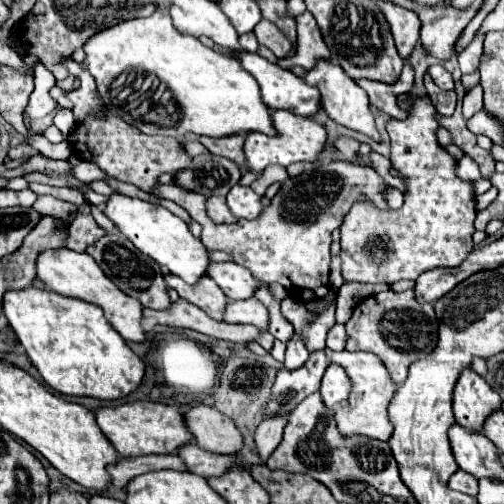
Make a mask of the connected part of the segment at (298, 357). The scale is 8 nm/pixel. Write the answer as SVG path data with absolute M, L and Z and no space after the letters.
M293 335L293 339L289 339L287 343L287 353L285 353L285 367L287 369L297 369L301 367L305 361L309 359L309 351L305 347L305 341L301 335Z

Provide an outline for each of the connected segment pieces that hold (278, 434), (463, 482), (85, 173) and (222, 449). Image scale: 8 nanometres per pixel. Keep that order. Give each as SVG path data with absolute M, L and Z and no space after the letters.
M267 417L259 427L257 427L257 449L263 459L269 459L269 455L275 451L275 447L281 443L283 429L285 429L287 419L285 417Z
M461 469L455 471L455 475L449 479L449 487L455 491L461 491L461 493L467 493L471 497L477 495L477 479Z
M83 161L83 163L75 165L75 167L71 167L69 173L75 179L79 179L81 183L93 183L93 181L105 181L107 179L105 171L101 171L95 163L89 163L89 161Z
M197 405L185 413L185 421L201 449L213 453L237 453L243 447L243 435L233 419L215 407Z

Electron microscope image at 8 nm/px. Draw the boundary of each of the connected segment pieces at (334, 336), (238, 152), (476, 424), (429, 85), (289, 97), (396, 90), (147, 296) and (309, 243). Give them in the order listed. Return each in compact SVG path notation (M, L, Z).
M335 325L327 335L327 349L331 349L331 351L345 349L345 339L347 339L347 335L345 335L343 325Z
M233 135L225 139L209 139L209 137L197 137L213 155L221 155L237 163L241 169L245 169L245 155L243 155L243 143L245 135Z
M465 369L455 385L455 393L453 393L453 411L455 411L455 421L465 427L467 431L473 431L473 433L481 433L483 431L483 423L485 419L495 411L495 409L501 409L501 395L497 395L497 391L493 391L487 381L483 377L479 377L473 369Z
M425 75L425 89L427 89L427 95L431 97L433 105L437 107L439 115L451 117L453 111L455 111L455 103L457 103L455 91L443 91L443 89L439 89L429 75Z
M239 53L239 61L257 79L257 83L261 87L263 103L269 109L287 109L287 111L291 111L295 115L303 115L303 117L313 117L321 109L321 93L317 91L317 87L305 83L303 77L297 77L295 73L291 73L275 63L269 63L267 59L259 57L257 53Z
M405 61L401 79L394 84L386 84L378 81L367 81L367 79L357 79L357 83L367 91L371 105L382 110L392 118L405 119L409 113L399 108L397 103L397 95L407 93L413 85L413 69L409 65L409 61Z
M107 233L99 241L87 247L87 253L97 261L97 265L103 269L103 273L127 295L139 299L143 307L149 309L167 309L171 305L169 295L167 295L167 285L161 273L161 267L149 259L149 255L137 251L129 239L125 239L119 233Z
M325 161L303 171L299 177L287 179L259 219L239 219L233 225L213 223L205 215L202 202L206 197L200 193L185 191L175 185L159 185L151 195L155 199L175 201L191 215L191 219L201 223L201 241L209 251L217 249L229 253L235 263L247 267L259 281L281 283L293 299L303 299L309 289L311 299L321 299L329 291L329 245L333 229L343 223L349 207L357 201L369 201L375 207L389 209L385 189L387 183L371 167L359 167L345 161Z

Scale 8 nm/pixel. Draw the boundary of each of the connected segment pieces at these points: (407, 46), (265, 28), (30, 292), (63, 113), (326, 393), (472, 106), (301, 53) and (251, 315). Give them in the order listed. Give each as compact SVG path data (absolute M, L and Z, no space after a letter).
M377 1L377 5L383 9L389 25L391 25L399 55L403 59L409 59L415 45L417 45L417 39L419 39L421 23L419 23L417 15L413 11L409 11L409 9L397 7L397 5L387 3L387 1Z
M261 19L253 29L253 33L257 35L259 43L263 43L267 49L275 53L275 57L287 57L287 53L293 49L283 31L275 23L269 23L267 19Z
M37 287L7 291L3 315L45 383L63 395L117 401L143 383L145 363L129 349L97 305Z
M57 109L55 113L55 119L53 123L59 127L59 131L63 133L63 139L69 139L69 135L73 133L73 125L75 125L75 119L73 119L73 113L69 109Z
M329 365L321 381L321 395L325 405L329 409L337 407L341 401L349 397L349 391L351 391L351 383L349 377L345 375L345 369L341 365Z
M468 92L462 103L462 113L465 120L470 119L474 114L482 110L483 105L483 92Z
M309 13L297 17L297 51L291 57L293 65L301 65L305 71L311 71L317 61L323 59L323 53L329 53L327 45L323 43L319 27Z
M251 297L245 301L229 301L227 311L225 311L225 321L227 323L249 323L261 331L267 331L269 313L263 303Z

